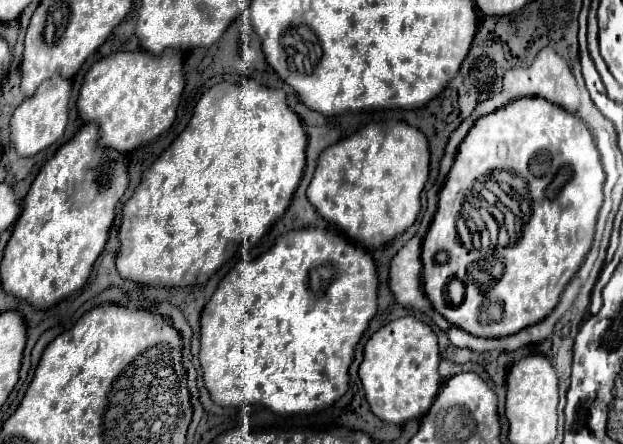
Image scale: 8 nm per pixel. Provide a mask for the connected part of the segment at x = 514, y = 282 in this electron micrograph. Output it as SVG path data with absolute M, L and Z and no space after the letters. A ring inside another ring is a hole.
M521 97L497 109L495 113L481 117L469 129L469 135L463 139L455 155L455 163L447 175L447 183L439 193L439 209L423 241L421 279L423 291L431 301L433 309L445 319L449 319L449 323L477 337L507 337L545 319L559 303L561 291L567 287L567 283L583 263L587 251L591 249L597 213L603 203L603 181L605 171L601 167L599 151L587 125L563 107L557 107L541 97ZM495 167L503 167L519 175L527 183L531 197L531 217L519 243L495 247L495 251L469 251L459 241L455 221L461 213L467 193L477 181L485 179L485 175L495 171ZM455 279L461 281L465 287L465 295L459 305L453 305L447 293L447 285Z

